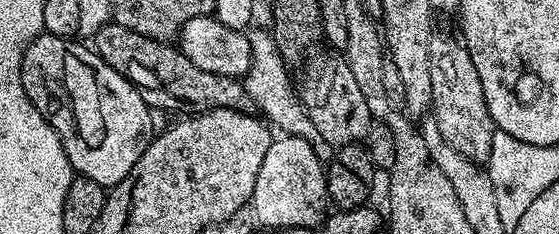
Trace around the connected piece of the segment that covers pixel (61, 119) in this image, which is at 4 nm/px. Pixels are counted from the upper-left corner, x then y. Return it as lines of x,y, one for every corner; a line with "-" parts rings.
44,32
40,34
23,56
21,87
27,92
31,104
35,104
41,115
49,119
60,136
74,175
112,188
122,182
131,168
135,168
139,156
151,141
154,133
153,118
149,115
151,107
145,101
145,95
140,94
123,75
115,72
115,68
107,65
88,45
80,44
85,45
77,40
51,36

